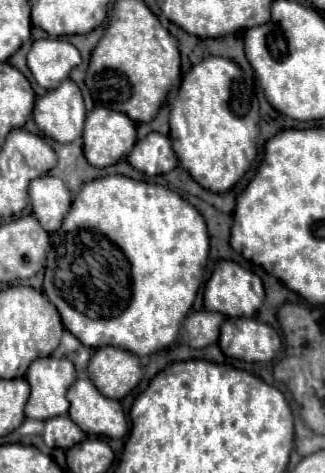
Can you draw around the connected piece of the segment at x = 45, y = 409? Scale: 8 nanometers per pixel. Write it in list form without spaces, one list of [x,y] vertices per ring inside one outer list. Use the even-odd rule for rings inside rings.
[[[37,358],[29,366],[25,380],[31,386],[31,396],[25,406],[27,418],[47,420],[49,416],[67,414],[67,390],[75,382],[75,366],[69,358]]]

